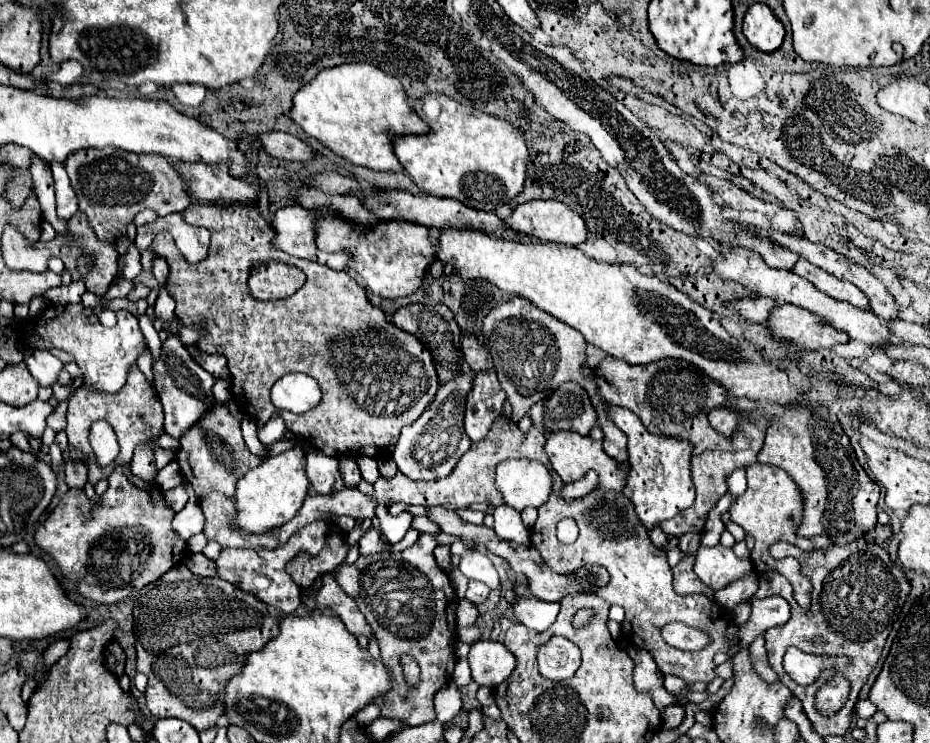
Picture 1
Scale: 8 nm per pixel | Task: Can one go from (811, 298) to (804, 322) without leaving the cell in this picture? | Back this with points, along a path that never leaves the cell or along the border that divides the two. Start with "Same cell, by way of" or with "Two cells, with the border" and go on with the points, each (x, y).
Two cells, with the border (790, 304), (791, 306), (803, 307), (803, 310), (811, 311), (811, 314), (819, 315), (819, 318), (823, 318), (825, 322)

